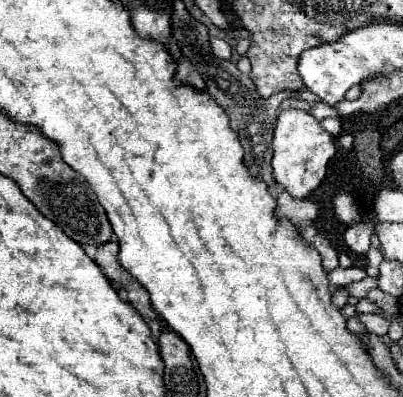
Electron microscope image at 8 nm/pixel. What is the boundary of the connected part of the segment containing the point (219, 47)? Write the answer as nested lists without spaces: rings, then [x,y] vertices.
[[[210,37],[210,47],[212,47],[212,55],[220,57],[220,59],[230,60],[232,56],[231,47],[224,39]]]

